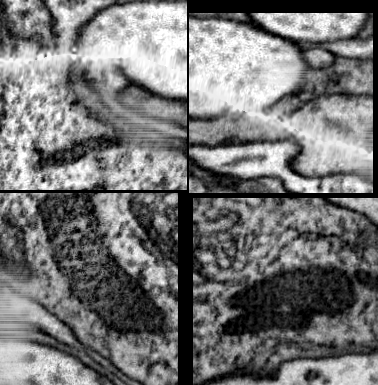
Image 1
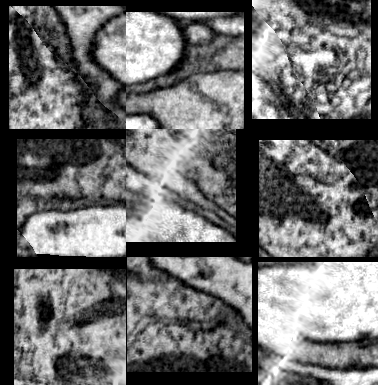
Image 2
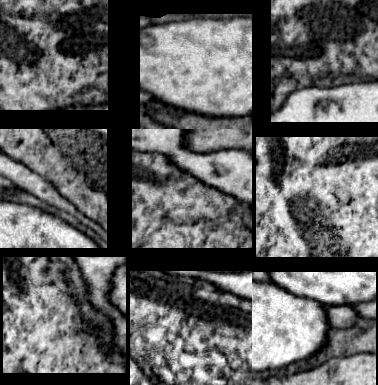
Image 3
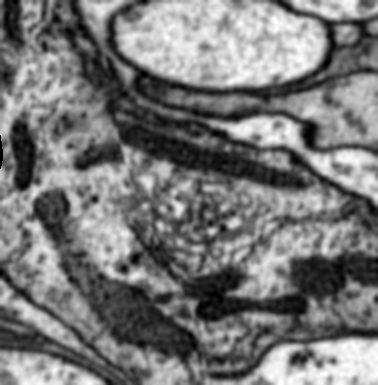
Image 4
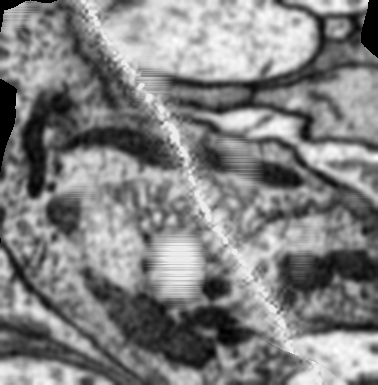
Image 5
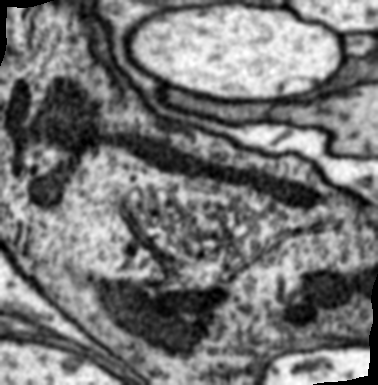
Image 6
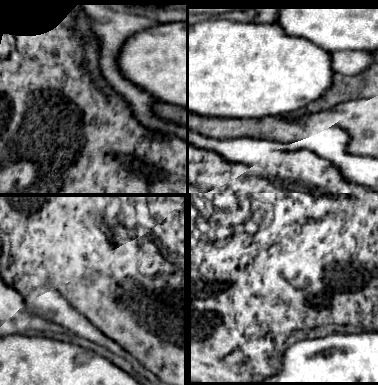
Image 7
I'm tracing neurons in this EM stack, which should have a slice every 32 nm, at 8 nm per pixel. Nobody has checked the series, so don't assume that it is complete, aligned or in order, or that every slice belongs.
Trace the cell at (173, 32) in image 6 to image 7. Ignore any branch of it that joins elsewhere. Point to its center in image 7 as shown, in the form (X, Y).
(213, 68)

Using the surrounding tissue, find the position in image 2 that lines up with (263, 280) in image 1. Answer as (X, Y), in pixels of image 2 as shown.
(363, 112)

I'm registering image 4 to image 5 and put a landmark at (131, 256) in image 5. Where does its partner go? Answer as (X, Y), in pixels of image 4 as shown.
(118, 249)

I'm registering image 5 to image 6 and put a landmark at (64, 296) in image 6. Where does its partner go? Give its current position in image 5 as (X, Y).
(81, 313)

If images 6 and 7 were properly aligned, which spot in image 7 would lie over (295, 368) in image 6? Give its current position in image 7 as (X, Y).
(310, 355)

